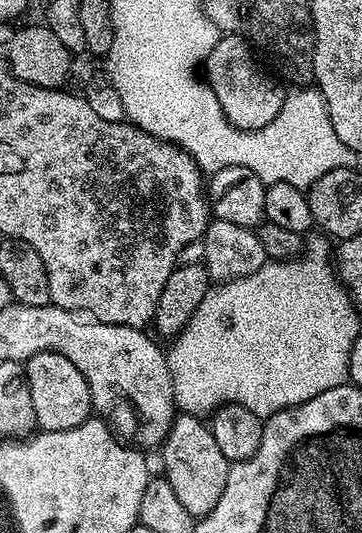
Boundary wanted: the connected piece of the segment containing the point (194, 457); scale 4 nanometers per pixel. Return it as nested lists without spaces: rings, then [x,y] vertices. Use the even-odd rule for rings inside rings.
[[[176,415],[161,445],[161,465],[169,486],[177,493],[185,510],[193,517],[207,516],[225,491],[225,478],[229,478],[231,464],[221,454],[210,427],[198,416]]]

